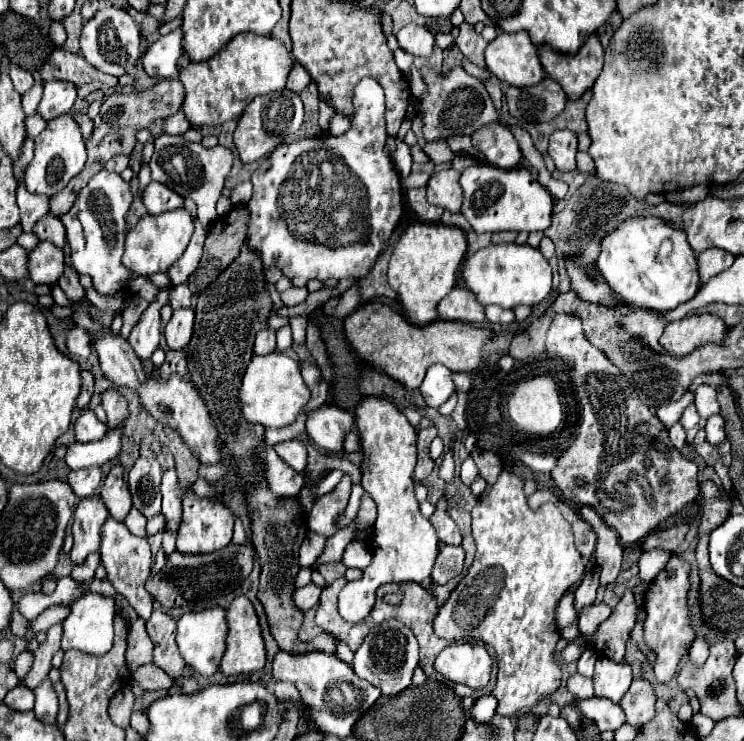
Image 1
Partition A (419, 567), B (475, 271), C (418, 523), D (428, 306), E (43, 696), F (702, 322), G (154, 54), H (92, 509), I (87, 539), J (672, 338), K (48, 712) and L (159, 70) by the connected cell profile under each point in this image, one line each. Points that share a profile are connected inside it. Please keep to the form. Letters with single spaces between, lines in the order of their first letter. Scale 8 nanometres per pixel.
A C
B
D
E K
F J
G L
H I

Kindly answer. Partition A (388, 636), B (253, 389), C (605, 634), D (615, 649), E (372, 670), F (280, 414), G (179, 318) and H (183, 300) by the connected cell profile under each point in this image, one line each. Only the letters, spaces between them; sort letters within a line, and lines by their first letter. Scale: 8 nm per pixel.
A E
B F
C D
G
H

